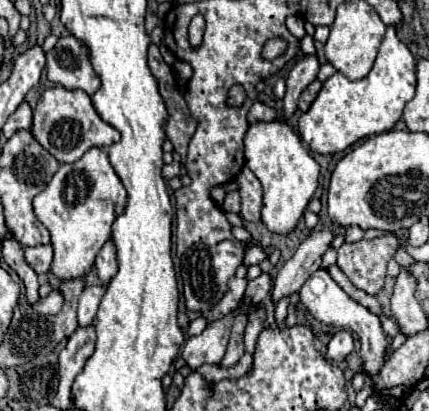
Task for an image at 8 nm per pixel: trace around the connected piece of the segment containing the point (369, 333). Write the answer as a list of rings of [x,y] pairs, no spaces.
[[[317,269],[301,287],[299,291],[299,299],[305,305],[305,309],[321,323],[325,325],[333,325],[333,327],[347,327],[351,331],[355,331],[359,335],[361,341],[361,357],[363,357],[363,367],[365,373],[375,375],[383,363],[385,363],[385,349],[387,349],[387,339],[385,333],[381,329],[379,317],[375,313],[371,313],[367,307],[359,305],[357,301],[353,301],[333,279],[325,269]]]

